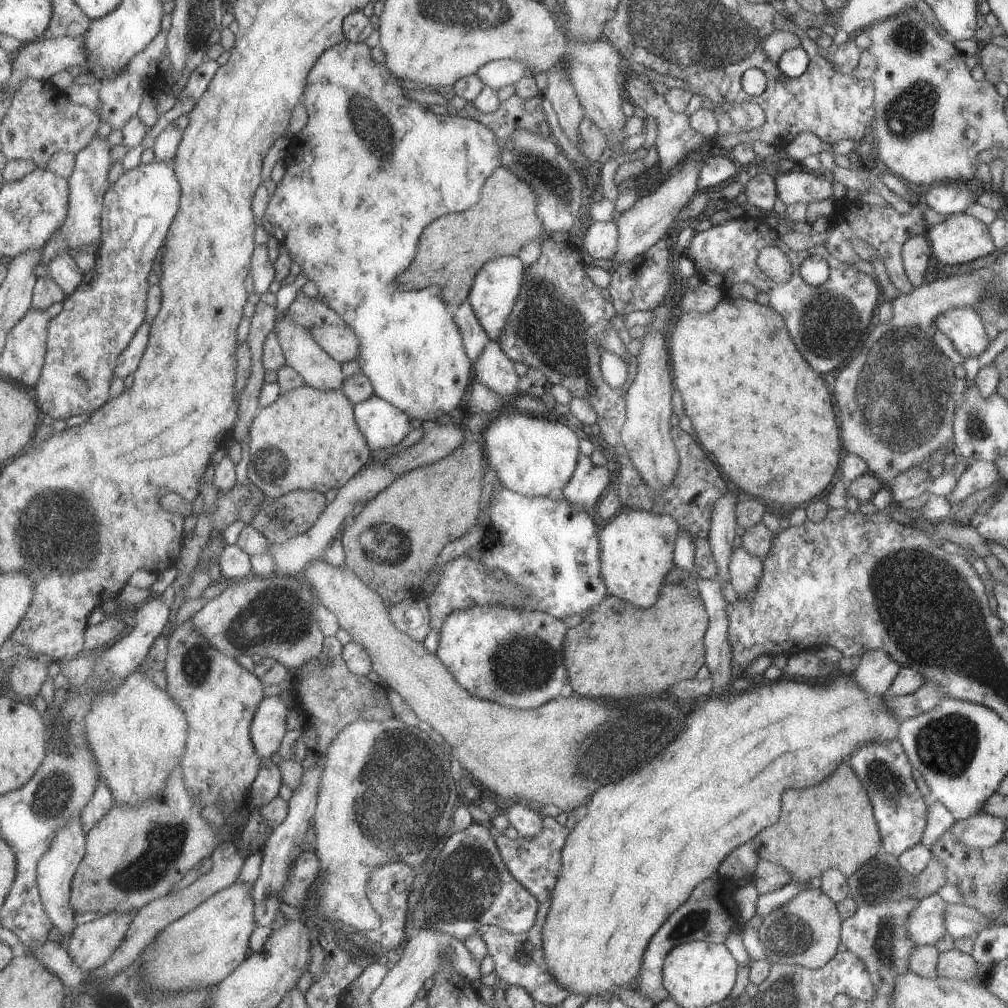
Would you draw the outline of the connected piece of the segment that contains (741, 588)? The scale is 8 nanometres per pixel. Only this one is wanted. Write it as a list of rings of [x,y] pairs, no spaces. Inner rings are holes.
[[[742,546],[736,548],[730,558],[729,573],[731,585],[740,599],[746,599],[754,593],[761,582],[763,570],[762,559],[750,555]]]

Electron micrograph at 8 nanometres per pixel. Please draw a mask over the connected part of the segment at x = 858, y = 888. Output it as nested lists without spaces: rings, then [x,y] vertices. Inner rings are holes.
[[[880,850],[874,858],[866,860],[856,872],[848,877],[849,895],[856,900],[858,906],[862,904],[882,904],[882,902],[900,902],[902,898],[919,900],[938,893],[938,890],[946,884],[946,866],[936,856],[932,855],[930,864],[920,874],[908,874],[902,866],[892,868],[890,866],[890,854]]]

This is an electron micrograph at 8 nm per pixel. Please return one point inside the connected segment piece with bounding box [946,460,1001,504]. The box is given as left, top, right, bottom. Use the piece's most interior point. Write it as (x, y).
(982, 474)

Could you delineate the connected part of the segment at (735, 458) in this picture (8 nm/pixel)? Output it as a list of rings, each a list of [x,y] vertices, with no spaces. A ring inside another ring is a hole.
[[[727,295],[712,312],[683,312],[678,308],[677,317],[678,323],[674,324],[672,336],[670,336],[667,344],[669,365],[671,366],[672,376],[675,377],[674,385],[682,393],[685,412],[690,417],[694,427],[694,438],[708,454],[714,456],[715,464],[722,468],[721,472],[724,472],[730,481],[745,493],[786,506],[805,506],[809,500],[822,494],[832,482],[838,467],[841,466],[842,454],[840,452],[843,448],[840,439],[841,428],[838,428],[836,412],[834,412],[832,404],[834,400],[828,394],[824,380],[808,366],[808,362],[796,350],[796,346],[794,346],[794,342],[786,329],[784,318],[770,306],[761,306],[756,301],[732,299]]]

